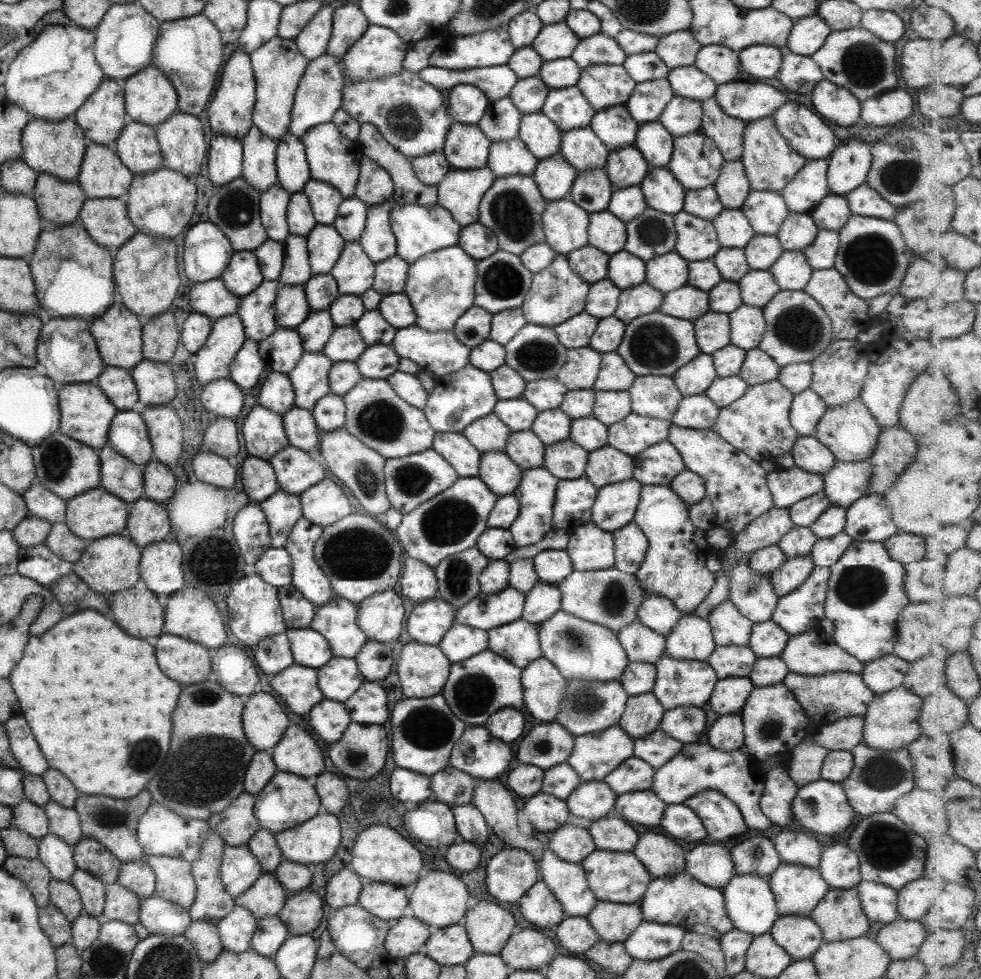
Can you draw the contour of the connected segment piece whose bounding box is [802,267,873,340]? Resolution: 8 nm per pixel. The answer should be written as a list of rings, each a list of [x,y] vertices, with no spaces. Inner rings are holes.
[[[833,267],[813,270],[802,291],[814,298],[815,302],[823,308],[825,314],[829,317],[833,339],[853,340],[859,332],[863,332],[863,330],[873,325],[871,318],[867,315],[867,301],[851,294],[845,281],[843,281],[843,277]]]

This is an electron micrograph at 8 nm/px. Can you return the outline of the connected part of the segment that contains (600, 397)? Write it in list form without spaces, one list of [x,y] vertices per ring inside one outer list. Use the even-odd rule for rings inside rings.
[[[594,391],[592,417],[604,426],[611,426],[631,413],[627,391]]]

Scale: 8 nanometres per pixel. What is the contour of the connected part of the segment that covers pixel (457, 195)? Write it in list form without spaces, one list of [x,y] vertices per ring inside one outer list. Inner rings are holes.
[[[486,166],[473,170],[450,168],[436,186],[436,204],[451,213],[461,227],[474,224],[478,222],[481,197],[495,179]]]

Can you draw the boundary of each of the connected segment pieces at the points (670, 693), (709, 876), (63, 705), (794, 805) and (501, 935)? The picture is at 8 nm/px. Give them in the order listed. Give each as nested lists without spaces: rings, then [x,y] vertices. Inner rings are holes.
[[[663,652],[659,661],[654,665],[656,670],[655,681],[653,681],[653,688],[650,693],[655,696],[664,710],[678,708],[679,706],[701,708],[704,702],[709,700],[711,691],[718,681],[717,675],[706,660],[673,659]]]
[[[699,846],[684,853],[684,872],[705,886],[722,889],[735,871],[730,854],[721,846]]]
[[[83,610],[57,622],[45,634],[31,636],[19,666],[9,674],[15,694],[19,694],[19,706],[23,706],[23,718],[35,730],[49,768],[69,778],[79,793],[131,798],[161,768],[169,750],[169,718],[177,706],[179,684],[159,672],[153,648],[147,642],[127,636],[95,610]]]
[[[821,778],[798,787],[791,800],[791,814],[792,818],[805,830],[819,834],[843,832],[855,818],[855,812],[849,806],[840,783]]]
[[[481,901],[466,911],[462,924],[475,954],[497,955],[513,933],[516,922],[507,910]]]

